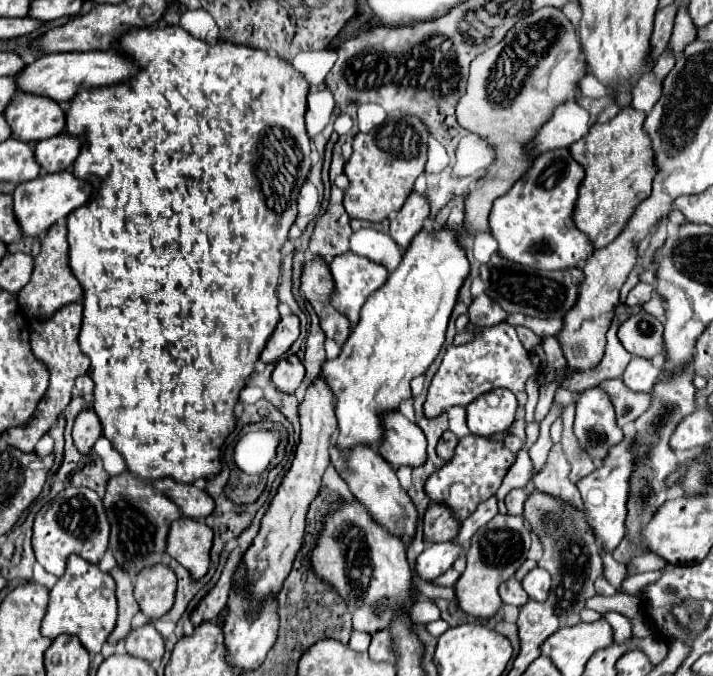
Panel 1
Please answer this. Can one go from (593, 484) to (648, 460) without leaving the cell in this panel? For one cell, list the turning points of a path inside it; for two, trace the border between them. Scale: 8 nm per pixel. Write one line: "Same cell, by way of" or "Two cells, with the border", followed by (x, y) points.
Two cells, with the border (625, 539), (625, 520), (627, 515), (626, 503), (628, 502), (629, 497), (629, 478), (632, 477), (633, 470), (635, 469), (635, 452)

